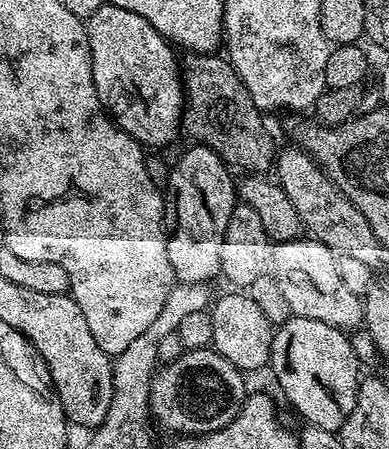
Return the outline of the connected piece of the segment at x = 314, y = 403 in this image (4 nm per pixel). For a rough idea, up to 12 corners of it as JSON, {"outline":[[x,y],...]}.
{"outline":[[292,316],[271,370],[302,422],[339,431],[359,362],[342,330]]}

